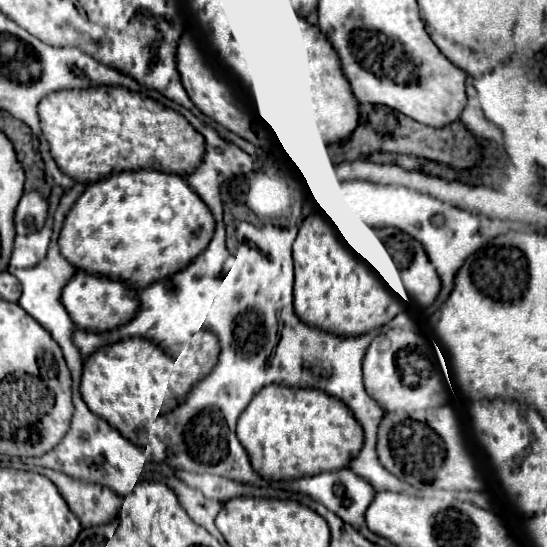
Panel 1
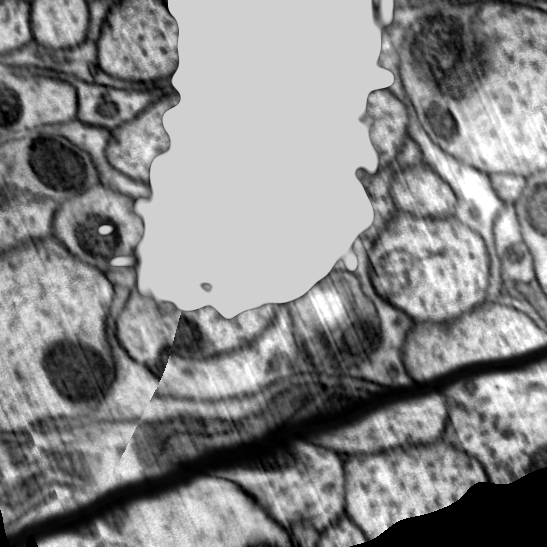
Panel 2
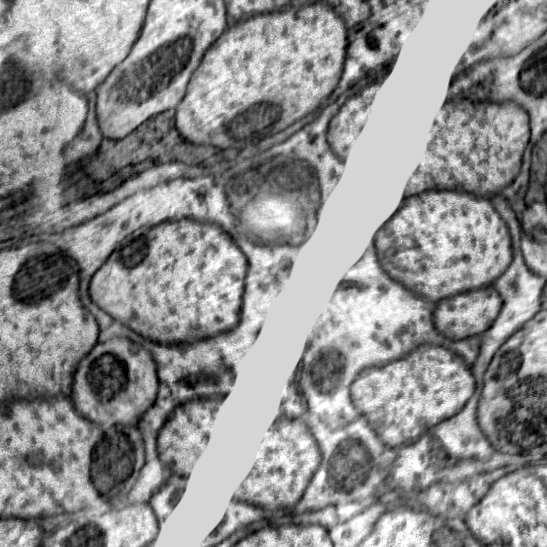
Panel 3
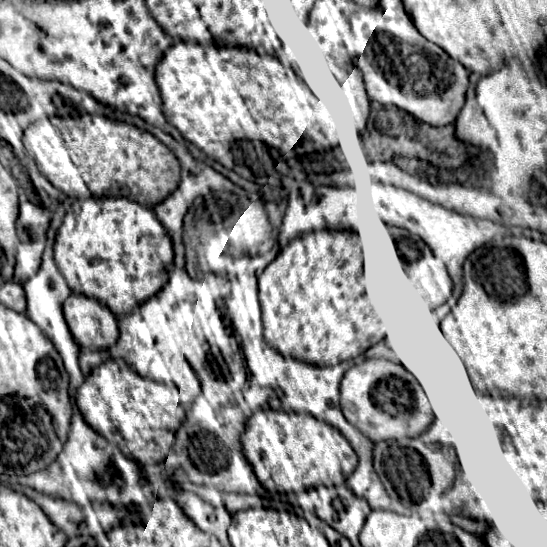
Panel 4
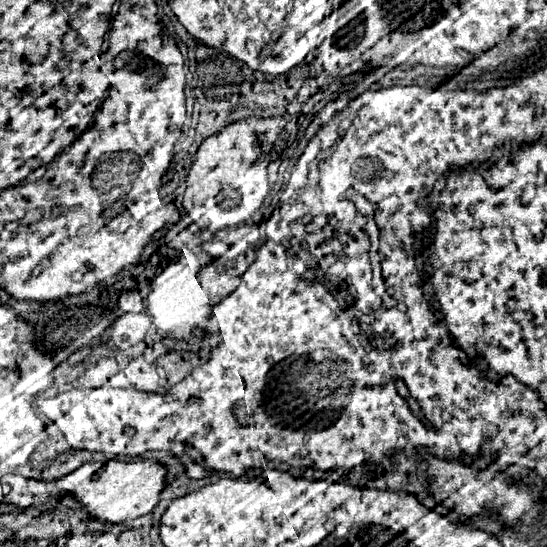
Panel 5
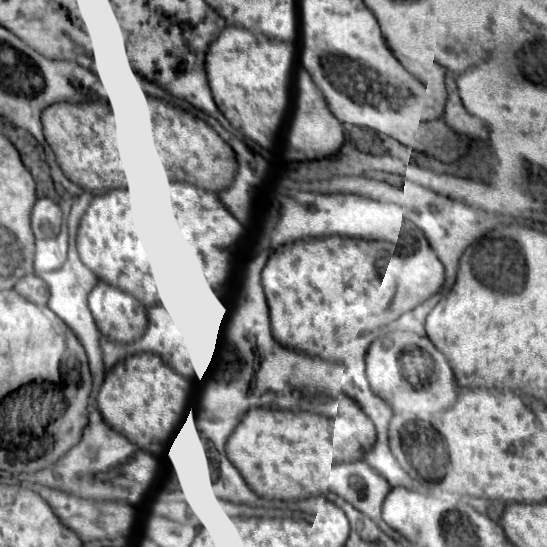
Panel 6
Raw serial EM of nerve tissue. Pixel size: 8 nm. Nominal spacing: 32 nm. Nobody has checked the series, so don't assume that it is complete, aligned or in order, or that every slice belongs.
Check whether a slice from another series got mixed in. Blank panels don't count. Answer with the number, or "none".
5

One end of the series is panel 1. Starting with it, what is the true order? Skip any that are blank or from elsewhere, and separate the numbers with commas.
1, 6, 3, 2, 4

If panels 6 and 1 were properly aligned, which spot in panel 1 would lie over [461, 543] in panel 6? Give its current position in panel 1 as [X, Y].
[456, 541]

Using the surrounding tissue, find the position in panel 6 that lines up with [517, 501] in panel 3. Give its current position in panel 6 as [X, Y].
[18, 524]

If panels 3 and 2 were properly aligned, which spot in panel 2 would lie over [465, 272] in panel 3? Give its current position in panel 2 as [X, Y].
[435, 240]

